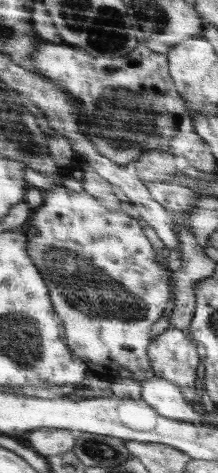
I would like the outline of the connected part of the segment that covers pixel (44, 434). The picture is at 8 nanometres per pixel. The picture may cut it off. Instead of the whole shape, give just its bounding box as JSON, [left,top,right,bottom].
[25,429,78,457]

